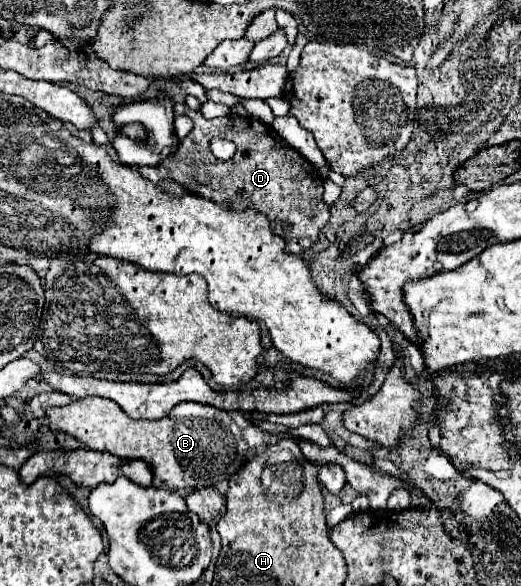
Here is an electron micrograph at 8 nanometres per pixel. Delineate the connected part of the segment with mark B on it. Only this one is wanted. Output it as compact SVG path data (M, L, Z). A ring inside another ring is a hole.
M86 396L80 398L68 406L62 408L48 408L46 410L50 428L62 430L78 438L86 448L96 450L96 452L110 452L120 458L144 458L150 462L152 472L158 480L162 480L166 486L172 490L178 488L202 488L216 484L218 480L228 480L250 456L258 454L262 448L268 444L276 444L278 440L284 438L284 434L266 434L260 428L256 428L248 418L244 418L242 412L226 412L218 410L208 404L198 404L198 402L180 402L170 410L168 416L160 420L132 420L130 416L124 414L124 410L108 400L108 398L98 398L98 396Z

